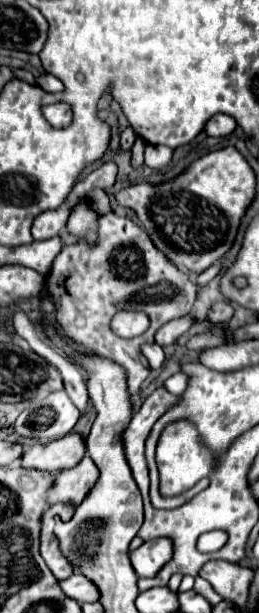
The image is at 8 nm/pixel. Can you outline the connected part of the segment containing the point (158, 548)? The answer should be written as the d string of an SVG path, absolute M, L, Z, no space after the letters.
M158 538L144 542L140 548L132 550L130 560L140 578L154 578L166 564L166 560L170 560L170 552L172 552L170 540Z

